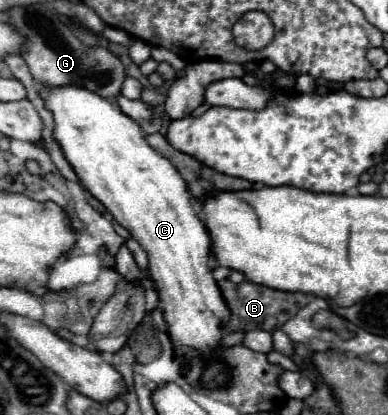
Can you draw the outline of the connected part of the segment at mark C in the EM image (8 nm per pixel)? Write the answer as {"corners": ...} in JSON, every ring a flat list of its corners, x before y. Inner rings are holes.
{"corners":[[67,85,67,89,47,89,43,101,55,119,53,139,61,145,63,155,75,169,81,185,95,199,99,199,105,205,105,209,147,251,149,277,157,285,159,301,163,305,163,315,169,325,169,337,175,355,183,361,183,355,187,351,217,351,219,341,223,337,223,325,229,317,229,309,221,297,215,279,211,277,211,239,199,215,195,213,195,207,191,205,191,195,187,193,183,177,179,177,177,169,163,155,155,153,155,149,147,145,139,123,131,121,131,117,127,117,119,107,115,107,115,103,107,101,105,97,95,97,95,93,87,93,87,89,83,87]]}

